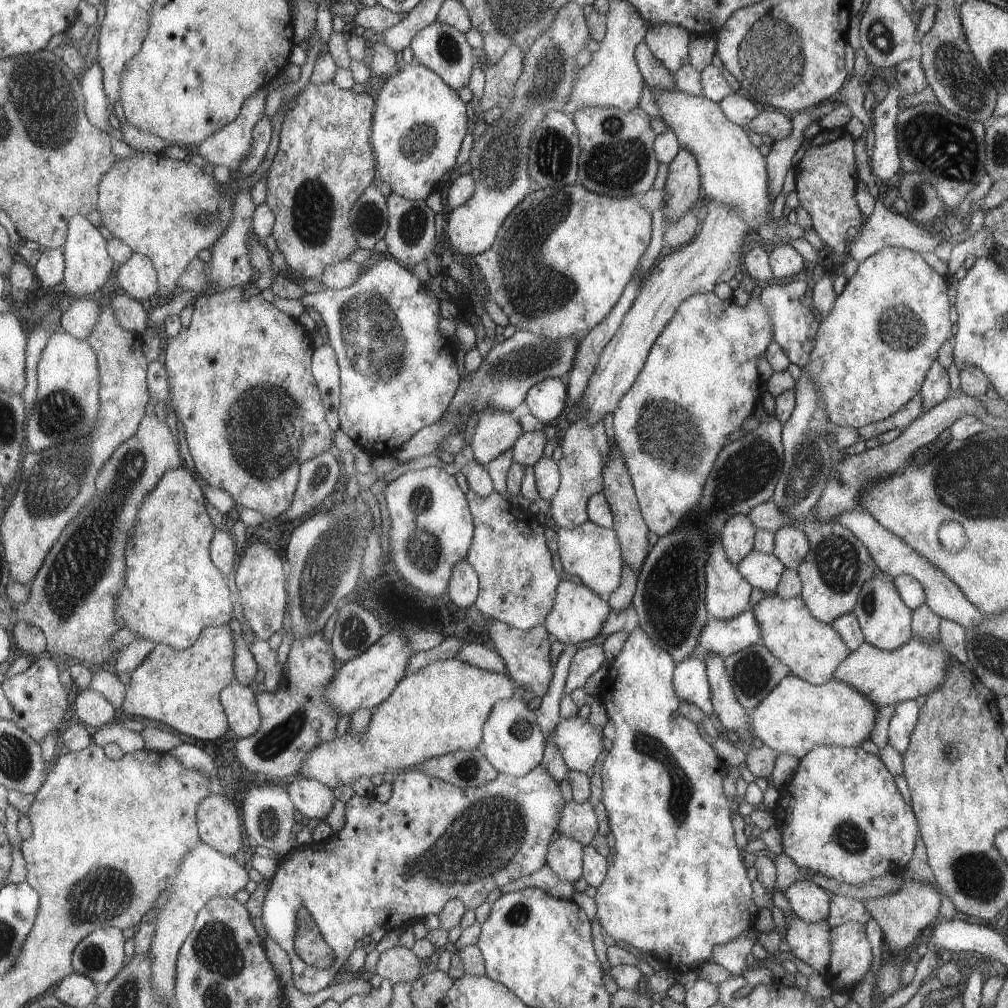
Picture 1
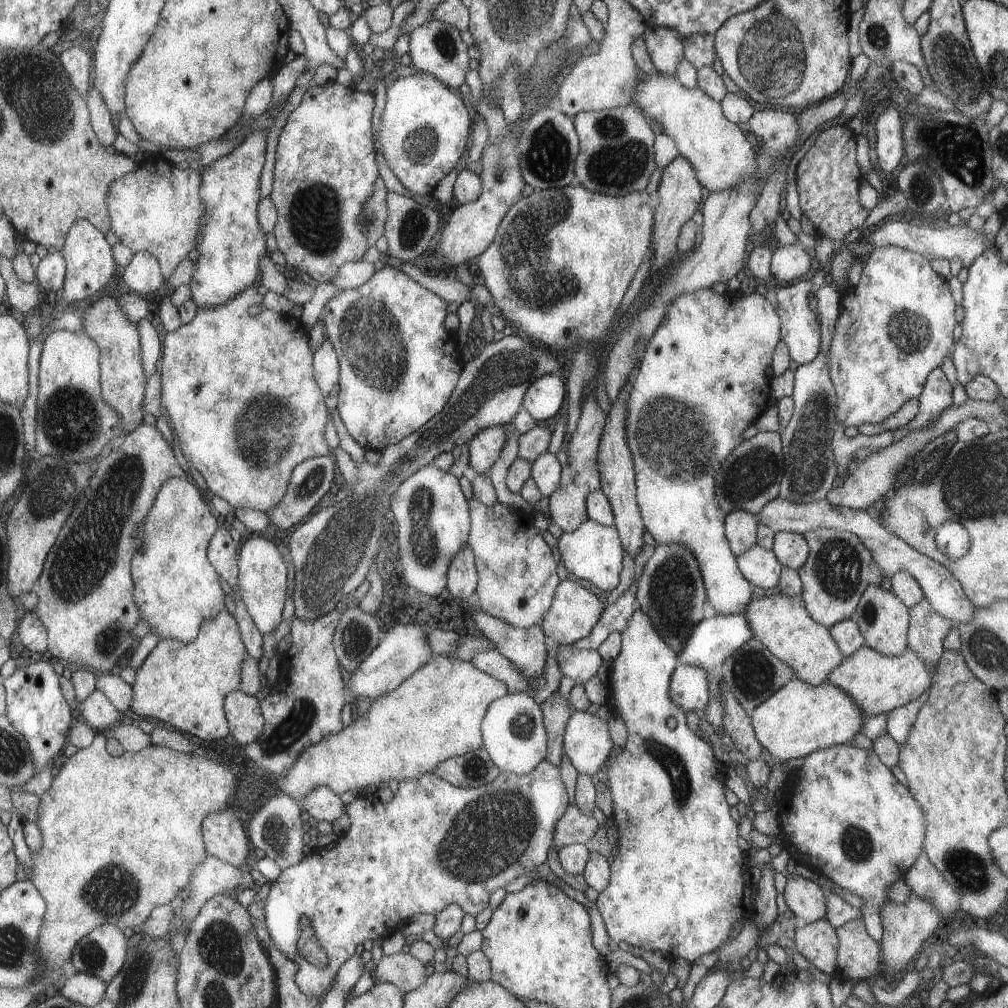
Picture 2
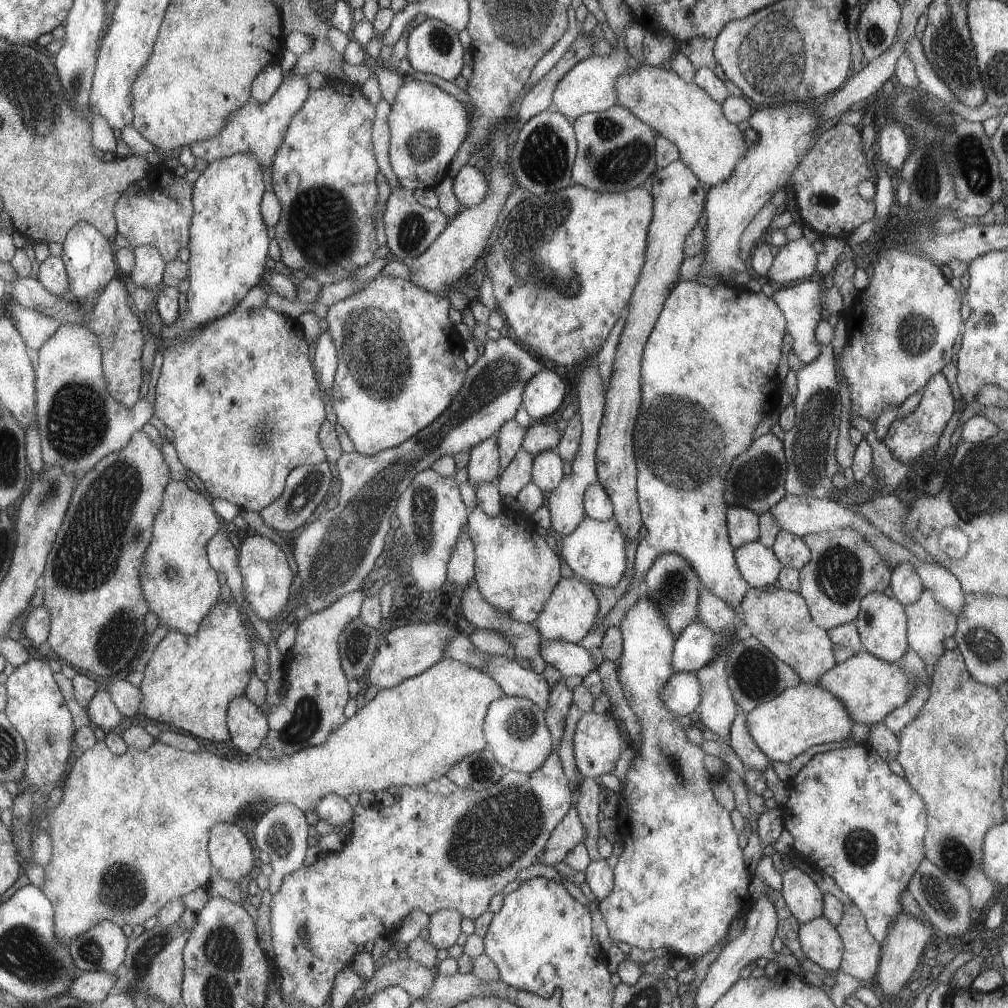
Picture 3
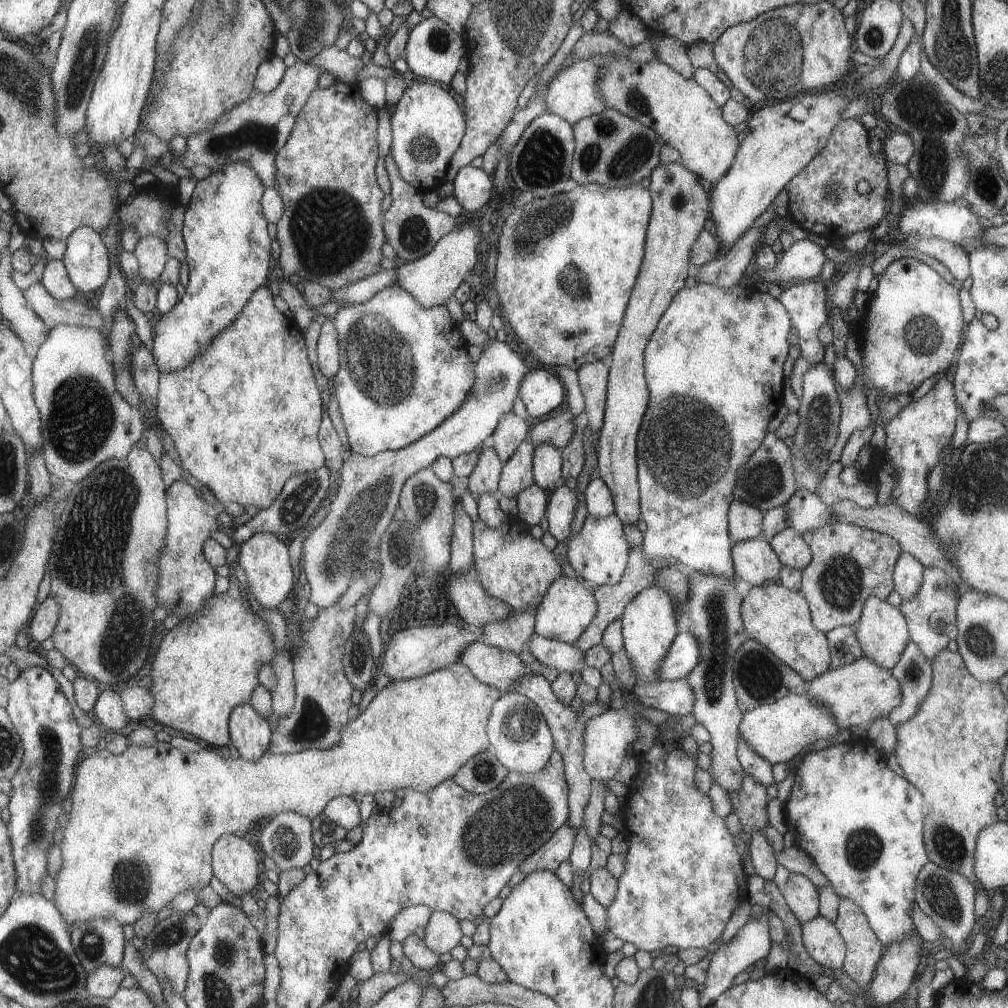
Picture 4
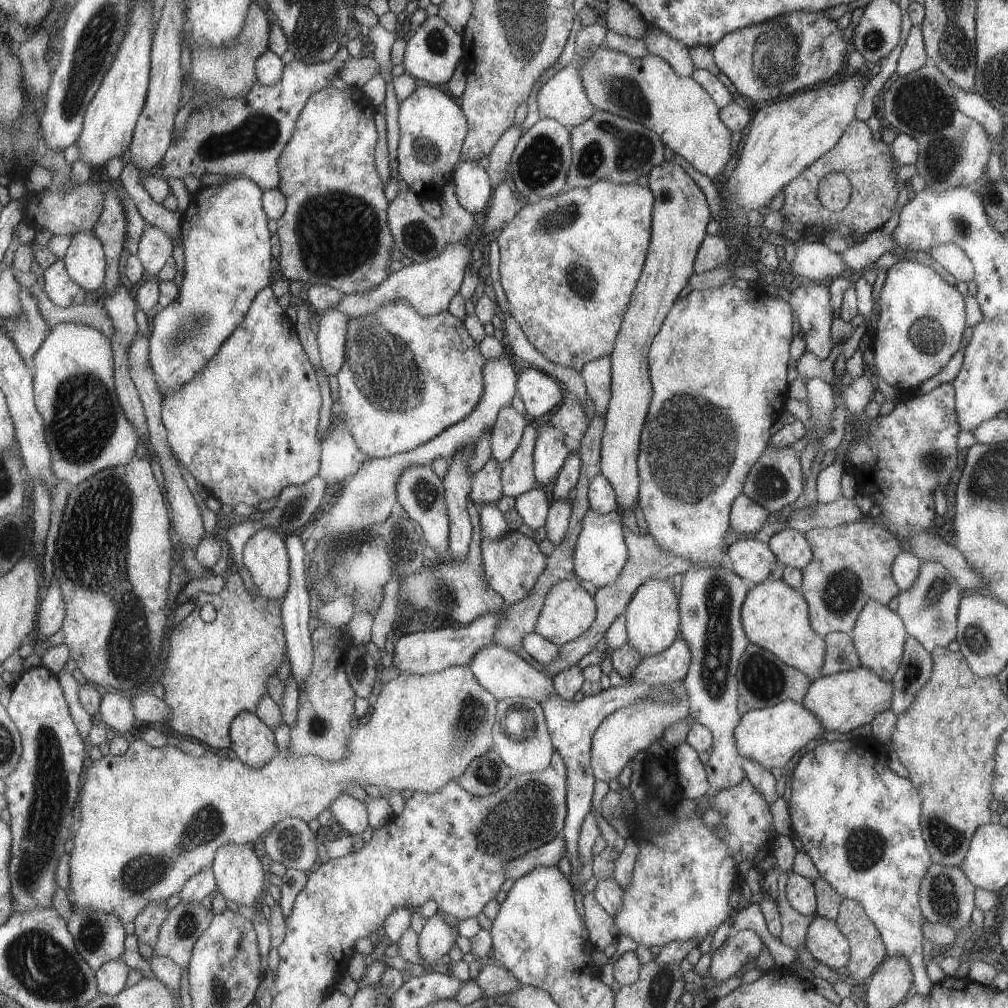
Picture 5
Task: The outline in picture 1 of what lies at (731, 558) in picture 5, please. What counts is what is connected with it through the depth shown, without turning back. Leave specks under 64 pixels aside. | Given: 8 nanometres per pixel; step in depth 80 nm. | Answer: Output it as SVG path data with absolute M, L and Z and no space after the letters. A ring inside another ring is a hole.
M751 550L738 562L737 570L753 588L772 594L784 572L784 565L773 553Z

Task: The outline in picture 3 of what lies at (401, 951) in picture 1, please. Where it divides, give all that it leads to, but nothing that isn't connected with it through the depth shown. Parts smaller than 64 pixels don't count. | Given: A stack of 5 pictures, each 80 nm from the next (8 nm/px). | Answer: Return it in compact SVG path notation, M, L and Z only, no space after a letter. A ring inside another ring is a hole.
M409 958L385 962L363 986L360 997L369 998L388 986L400 986L414 1001L421 1000L434 983L435 970L417 964Z

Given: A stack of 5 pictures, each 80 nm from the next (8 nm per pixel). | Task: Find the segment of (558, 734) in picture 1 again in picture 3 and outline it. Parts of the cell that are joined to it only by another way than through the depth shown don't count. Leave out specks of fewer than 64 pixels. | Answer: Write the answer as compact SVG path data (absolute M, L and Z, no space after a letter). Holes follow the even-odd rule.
M611 710L602 713L583 713L575 726L572 744L575 766L583 778L597 780L598 776L610 773L621 752L621 734L615 726Z

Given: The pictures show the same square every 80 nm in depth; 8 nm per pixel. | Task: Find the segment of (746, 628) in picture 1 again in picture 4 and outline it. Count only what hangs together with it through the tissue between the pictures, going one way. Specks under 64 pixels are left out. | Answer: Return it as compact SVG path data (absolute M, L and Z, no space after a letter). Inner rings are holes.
M689 630L679 633L669 649L668 656L661 662L660 680L684 678L697 662L699 662L699 646L695 634L689 634Z

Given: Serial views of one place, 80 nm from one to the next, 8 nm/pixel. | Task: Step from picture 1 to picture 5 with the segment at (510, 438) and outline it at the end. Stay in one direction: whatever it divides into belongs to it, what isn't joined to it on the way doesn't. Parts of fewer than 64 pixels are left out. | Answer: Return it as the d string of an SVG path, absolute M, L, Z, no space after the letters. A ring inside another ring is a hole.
M489 458L481 469L473 473L468 498L479 506L489 503L497 504L502 496L500 470L501 464Z

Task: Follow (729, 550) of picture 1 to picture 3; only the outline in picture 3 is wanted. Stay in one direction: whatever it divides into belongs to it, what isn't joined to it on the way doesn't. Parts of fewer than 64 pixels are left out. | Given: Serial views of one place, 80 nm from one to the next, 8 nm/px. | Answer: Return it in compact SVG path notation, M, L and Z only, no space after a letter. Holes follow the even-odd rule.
M727 507L727 530L729 542L735 550L743 544L758 540L758 515L747 508Z

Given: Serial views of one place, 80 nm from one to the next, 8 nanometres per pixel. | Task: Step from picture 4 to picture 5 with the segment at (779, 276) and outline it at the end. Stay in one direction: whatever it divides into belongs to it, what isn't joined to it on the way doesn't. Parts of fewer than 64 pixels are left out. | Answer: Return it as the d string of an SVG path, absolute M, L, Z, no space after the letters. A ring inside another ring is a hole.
M804 243L794 250L791 274L808 281L827 283L845 275L848 267L838 252L830 251L823 243Z

